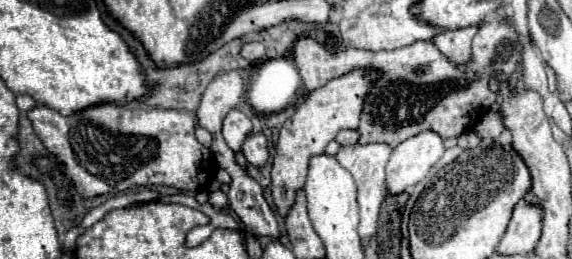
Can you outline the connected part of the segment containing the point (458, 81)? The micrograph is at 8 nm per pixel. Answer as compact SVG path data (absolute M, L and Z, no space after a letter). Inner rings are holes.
M499 16L479 26L479 32L473 38L473 58L463 66L449 64L433 42L415 42L391 52L365 52L355 48L329 52L309 36L297 40L293 58L309 92L351 72L353 68L381 70L383 76L373 84L361 114L361 124L357 128L361 134L359 142L387 142L395 148L423 130L433 130L441 138L457 138L463 134L469 128L473 114L491 108L497 100L497 94L489 90L491 74L499 80L507 80L519 66L523 46L517 40L517 32L509 26L507 18Z

